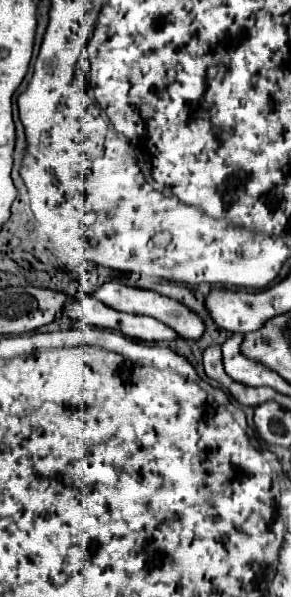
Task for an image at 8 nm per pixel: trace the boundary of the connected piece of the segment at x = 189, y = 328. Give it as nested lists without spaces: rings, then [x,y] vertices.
[[[113,280],[113,282],[105,282],[97,288],[91,290],[91,296],[103,300],[107,306],[115,308],[115,310],[121,310],[121,312],[131,312],[131,314],[143,314],[143,316],[151,316],[163,324],[167,324],[169,328],[173,328],[181,338],[191,338],[191,340],[197,340],[203,336],[205,332],[205,324],[203,320],[191,312],[187,306],[183,306],[181,302],[173,300],[173,298],[167,298],[163,294],[157,294],[153,290],[143,290],[143,288],[135,288],[135,286],[127,286],[119,280]]]

